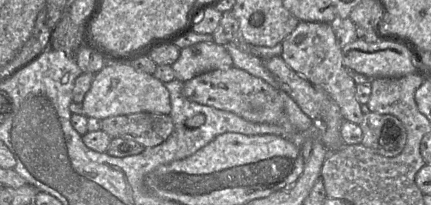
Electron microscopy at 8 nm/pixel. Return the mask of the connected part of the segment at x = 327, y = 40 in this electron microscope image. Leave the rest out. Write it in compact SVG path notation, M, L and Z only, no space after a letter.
M300 21L283 41L281 57L298 74L317 89L323 90L340 107L344 120L360 125L363 119L361 104L356 98L356 84L343 65L342 50L330 23Z

